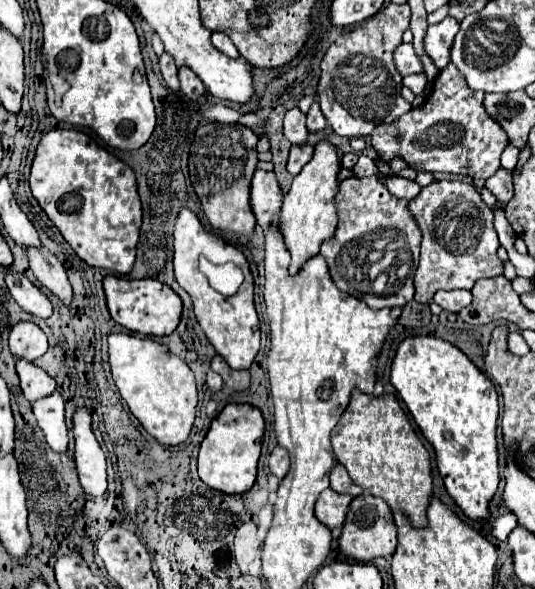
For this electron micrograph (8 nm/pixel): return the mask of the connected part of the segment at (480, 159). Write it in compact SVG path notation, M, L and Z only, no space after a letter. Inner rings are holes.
M450 63L446 69L442 69L438 73L438 77L434 81L434 89L430 93L430 99L422 107L416 107L410 113L402 115L402 119L398 119L398 123L382 125L382 127L374 129L372 145L378 151L378 159L382 159L386 163L392 157L402 157L414 169L420 169L420 171L430 171L430 173L444 171L444 173L454 173L454 175L468 175L472 179L478 179L478 177L488 179L500 167L500 155L502 155L504 147L508 145L508 137L506 137L506 131L488 115L488 111L484 107L484 93L470 91L470 87L466 87L466 81L462 79L462 75L458 75L458 69Z

